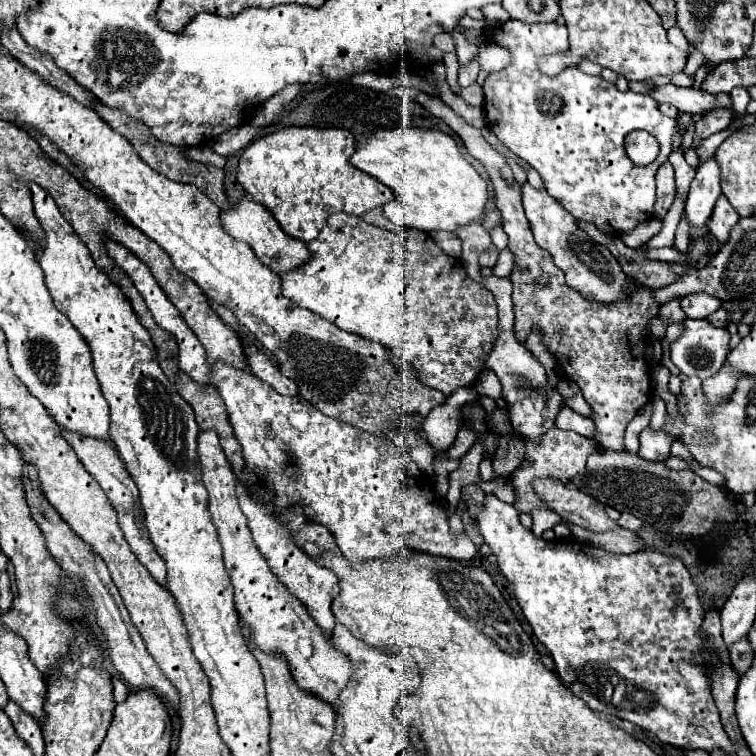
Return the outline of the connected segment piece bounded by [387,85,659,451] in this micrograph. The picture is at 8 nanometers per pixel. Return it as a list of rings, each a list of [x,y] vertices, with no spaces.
[[[401,85],[387,95],[397,95],[401,101],[415,101],[423,105],[433,117],[445,121],[465,143],[465,149],[471,157],[475,157],[489,173],[495,193],[495,205],[501,213],[501,225],[509,235],[509,249],[515,253],[515,267],[511,273],[513,279],[513,305],[515,305],[515,333],[525,343],[527,335],[533,329],[539,329],[545,345],[557,359],[559,373],[575,381],[581,389],[595,423],[595,443],[603,449],[623,451],[623,431],[627,423],[637,415],[637,411],[649,401],[651,381],[647,373],[645,361],[645,327],[653,315],[659,313],[659,307],[653,299],[651,289],[633,291],[625,303],[617,303],[611,307],[589,303],[581,299],[577,291],[567,287],[563,279],[563,271],[553,263],[553,257],[547,251],[537,247],[533,233],[529,231],[529,221],[525,219],[521,207],[521,185],[513,179],[511,167],[505,157],[499,155],[481,135],[479,129],[471,127],[465,119],[455,115],[439,97],[427,95],[419,87]]]

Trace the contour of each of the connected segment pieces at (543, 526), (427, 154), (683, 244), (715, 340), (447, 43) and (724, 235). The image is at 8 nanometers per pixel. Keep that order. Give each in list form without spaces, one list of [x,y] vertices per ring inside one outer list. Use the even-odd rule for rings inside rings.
[[[535,509],[531,512],[533,526],[532,533],[541,538],[545,530],[553,528],[557,523],[564,522],[559,515],[549,509]]]
[[[395,127],[395,129],[383,129],[369,135],[365,145],[357,147],[357,151],[349,157],[349,163],[357,167],[359,171],[365,171],[367,175],[375,177],[389,189],[393,189],[395,197],[393,201],[383,205],[383,213],[389,221],[395,225],[409,225],[421,231],[455,231],[461,225],[481,221],[485,203],[489,199],[487,181],[465,161],[465,157],[459,153],[457,143],[439,129],[421,129],[421,127]]]
[[[683,213],[681,221],[679,221],[679,225],[677,225],[677,237],[675,237],[675,249],[679,249],[681,253],[685,253],[687,247],[689,247],[689,243],[691,243],[691,239],[689,239],[689,227],[691,227],[691,225],[687,225],[687,223],[689,223],[689,221],[685,219],[685,213]]]
[[[685,319],[681,337],[671,343],[671,361],[687,377],[695,375],[699,379],[709,379],[709,377],[719,373],[719,369],[727,357],[727,345],[729,345],[727,329],[715,327],[707,319],[703,319],[703,321]]]
[[[447,33],[437,35],[437,37],[433,39],[433,43],[435,43],[435,47],[437,47],[437,49],[441,49],[443,53],[447,53],[447,51],[455,51],[455,43],[453,43],[451,35],[447,35]]]
[[[721,195],[713,207],[713,213],[709,217],[709,231],[717,237],[717,241],[723,245],[729,239],[729,231],[731,227],[739,221],[737,211],[733,211],[731,203],[725,199],[725,195]]]

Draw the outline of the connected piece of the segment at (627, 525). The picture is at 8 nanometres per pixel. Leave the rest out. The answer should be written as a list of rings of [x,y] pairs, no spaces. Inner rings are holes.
[[[623,513],[623,515],[617,519],[617,523],[619,523],[623,529],[629,529],[629,531],[639,531],[639,529],[641,529],[641,521],[639,521],[635,515],[631,515],[631,513]]]

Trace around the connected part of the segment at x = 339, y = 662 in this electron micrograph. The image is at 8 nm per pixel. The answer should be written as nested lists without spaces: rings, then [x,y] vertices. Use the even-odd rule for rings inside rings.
[[[213,429],[199,431],[197,435],[197,457],[201,465],[201,481],[209,493],[209,513],[211,521],[217,527],[219,543],[223,547],[225,569],[235,587],[235,607],[241,619],[249,625],[253,633],[253,641],[269,653],[281,653],[289,661],[291,675],[301,689],[315,693],[317,697],[325,697],[327,703],[337,707],[337,697],[343,685],[351,675],[351,661],[337,649],[333,649],[333,641],[325,635],[305,611],[299,599],[293,599],[283,583],[269,571],[265,557],[257,553],[253,537],[249,535],[247,521],[243,511],[239,509],[235,495],[235,473],[231,463],[227,461],[217,433]]]

